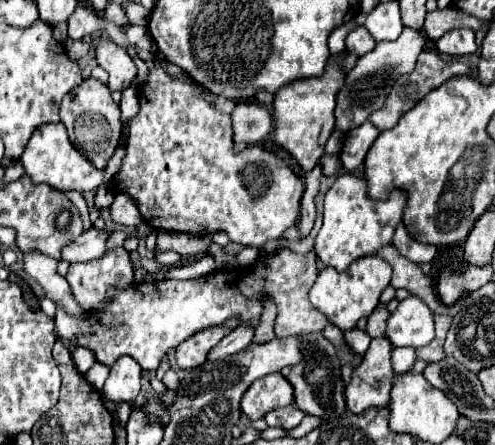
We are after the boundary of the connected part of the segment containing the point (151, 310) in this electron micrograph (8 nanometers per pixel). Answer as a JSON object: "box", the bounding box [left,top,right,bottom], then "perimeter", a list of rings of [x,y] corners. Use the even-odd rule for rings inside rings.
{"box":[55,248,329,370],"perimeter":[[[277,248],[271,254],[259,256],[253,266],[211,272],[207,276],[191,280],[161,280],[157,284],[135,284],[113,296],[105,308],[89,312],[83,322],[67,316],[57,304],[55,328],[61,340],[75,340],[77,346],[85,346],[95,352],[95,358],[111,366],[119,356],[127,354],[137,360],[143,370],[155,370],[161,358],[177,348],[189,336],[213,328],[225,326],[231,316],[239,318],[239,326],[257,328],[265,310],[263,300],[271,300],[277,306],[275,338],[289,334],[309,334],[311,330],[323,330],[329,318],[309,302],[309,288],[319,276],[317,256],[313,250],[297,254],[289,248]]]}

